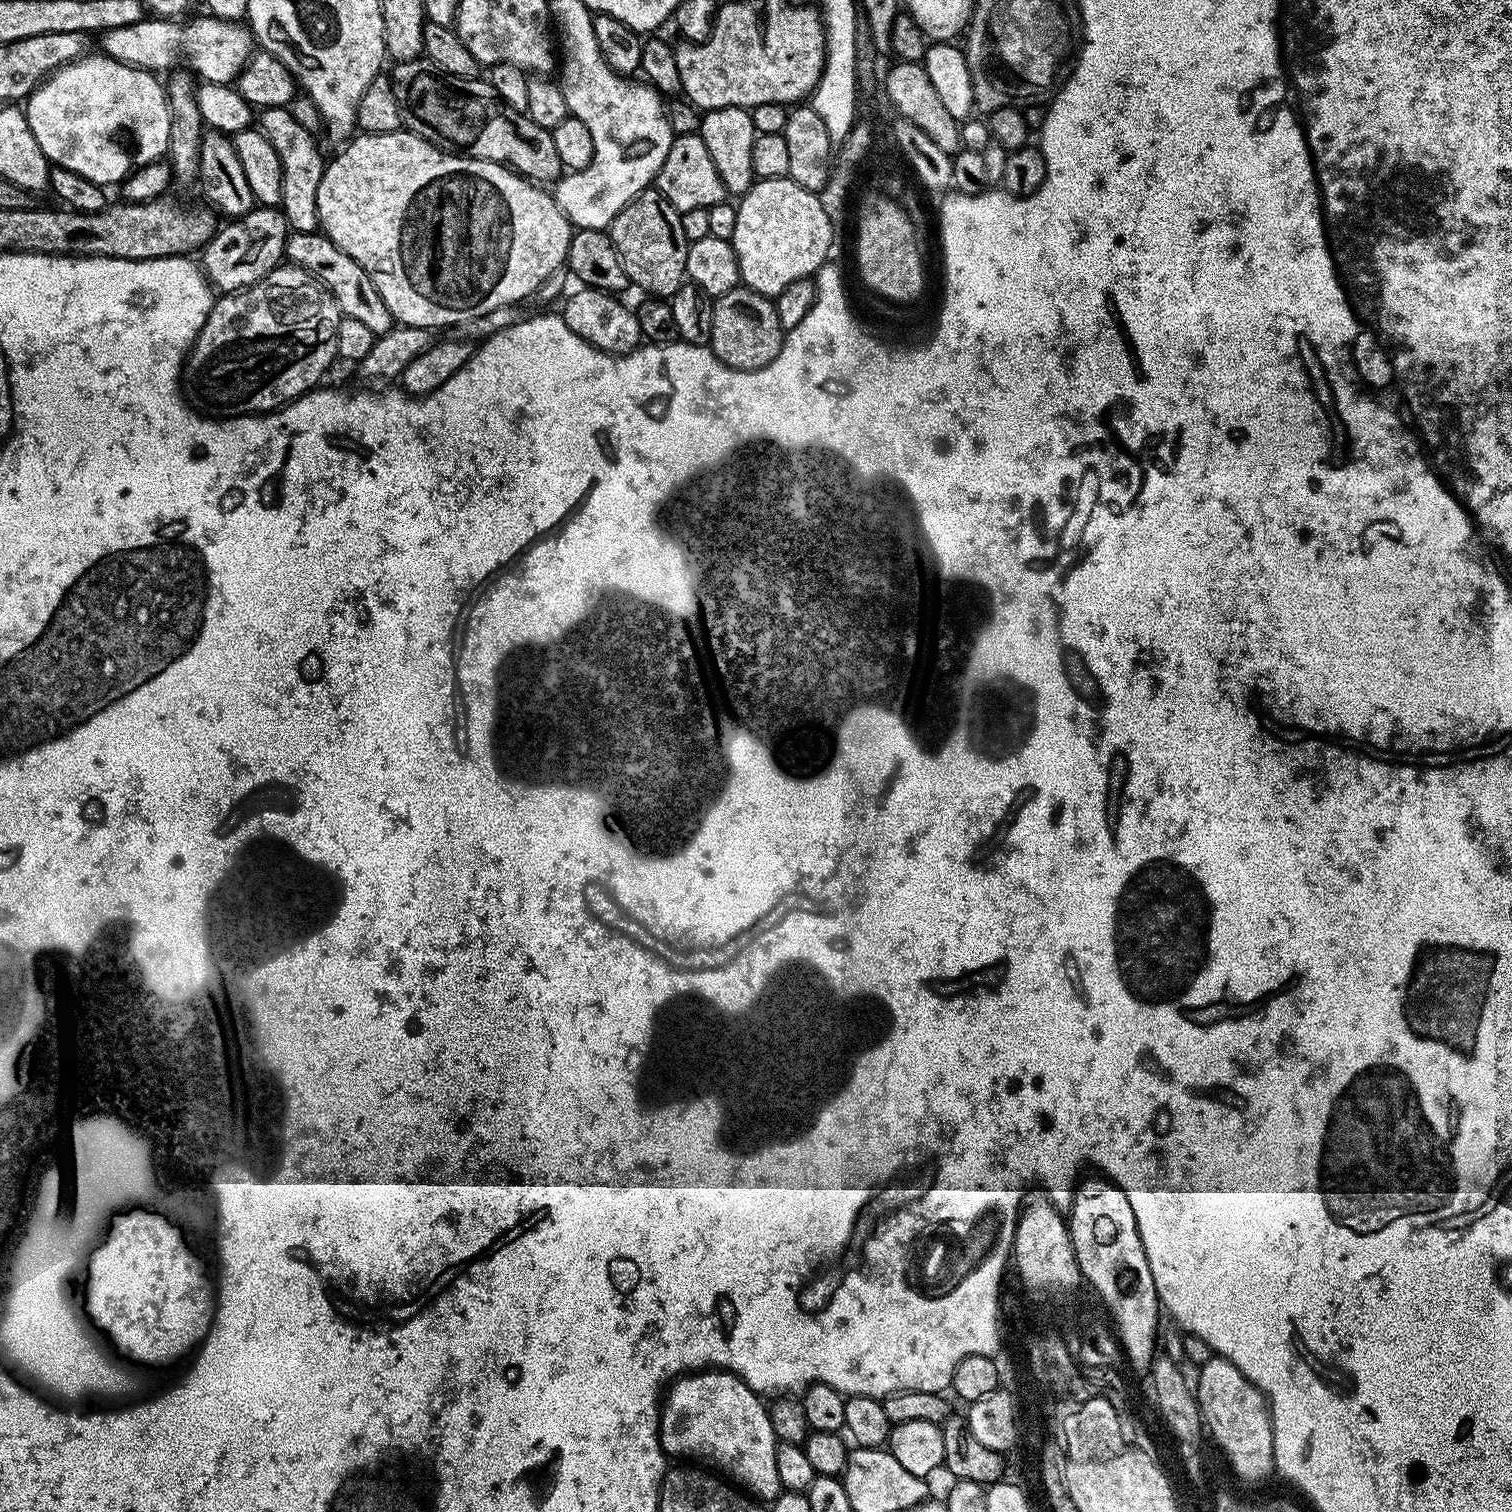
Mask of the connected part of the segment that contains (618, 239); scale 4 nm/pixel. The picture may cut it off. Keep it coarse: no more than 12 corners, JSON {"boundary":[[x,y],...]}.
{"boundary":[[655,187],[612,220],[629,281],[652,298],[686,283],[682,213]]}

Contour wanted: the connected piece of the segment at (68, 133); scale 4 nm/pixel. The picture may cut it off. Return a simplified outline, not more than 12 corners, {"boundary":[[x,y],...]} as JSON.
{"boundary":[[103,54],[26,101],[49,165],[116,186],[170,142],[165,85]]}

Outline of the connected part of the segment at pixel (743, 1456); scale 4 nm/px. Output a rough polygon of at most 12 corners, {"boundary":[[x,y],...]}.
{"boundary":[[733,1372],[679,1377],[665,1457],[713,1464],[761,1502],[782,1491],[765,1401]]}

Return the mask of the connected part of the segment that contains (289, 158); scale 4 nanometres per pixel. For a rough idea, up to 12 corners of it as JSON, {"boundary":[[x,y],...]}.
{"boundary":[[287,107],[259,109],[282,162],[278,207],[292,232],[320,228],[317,137]]}

